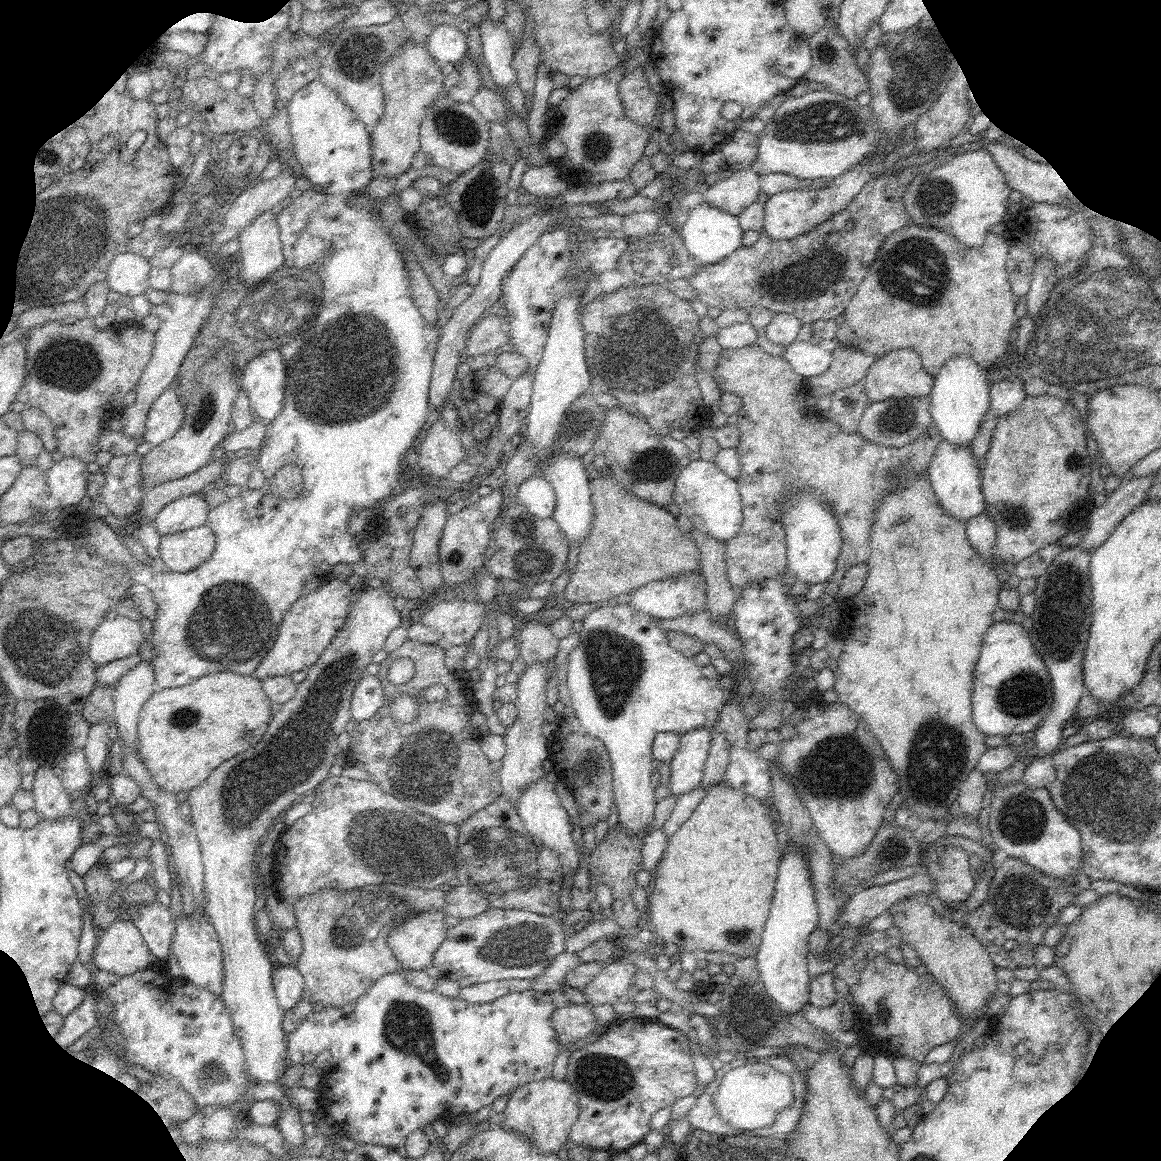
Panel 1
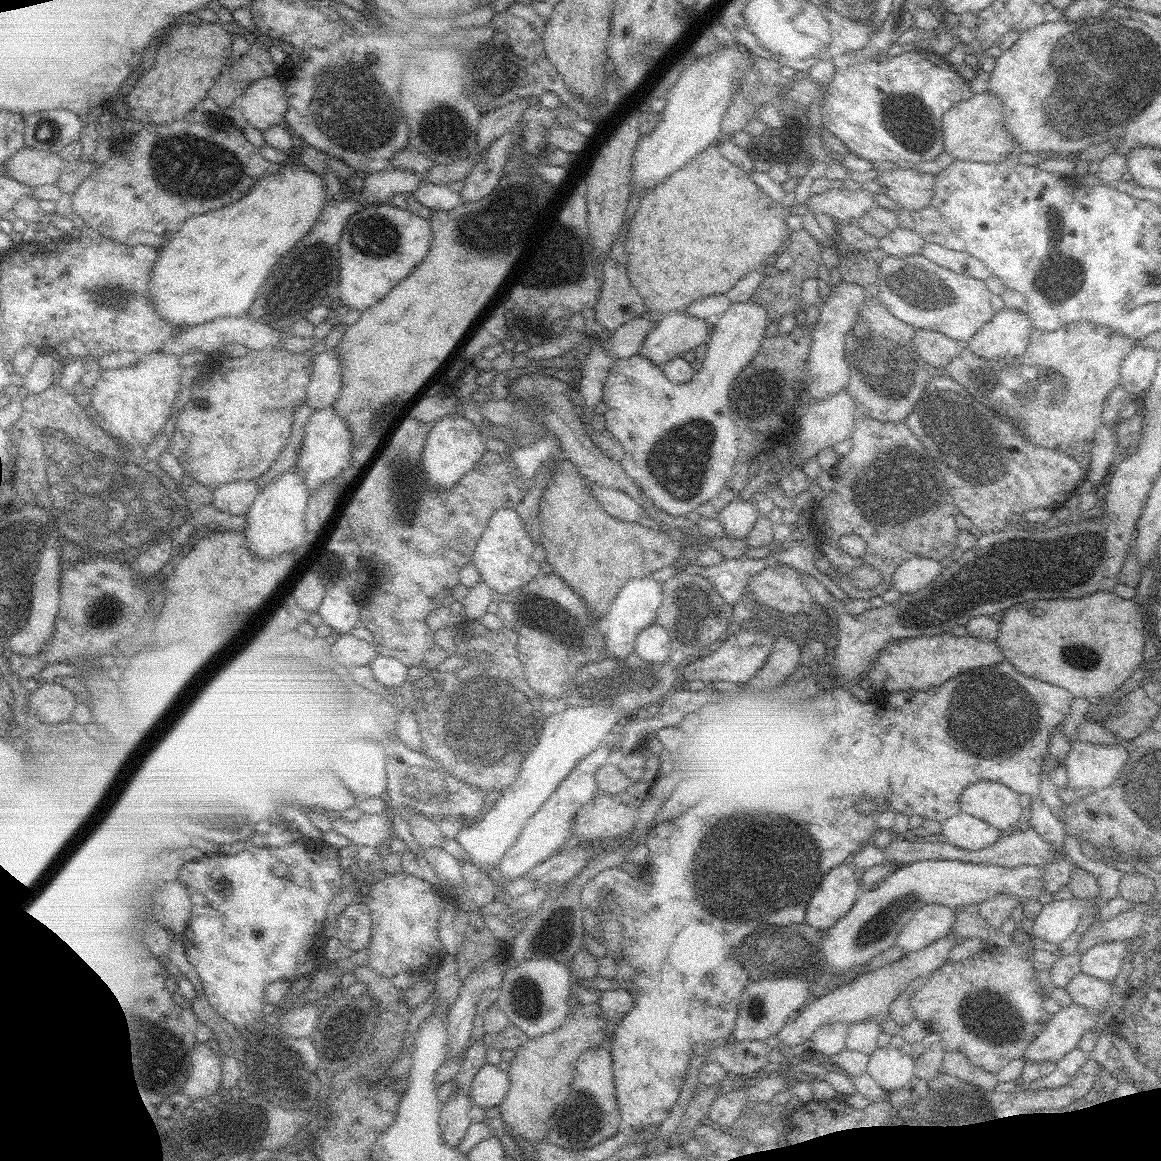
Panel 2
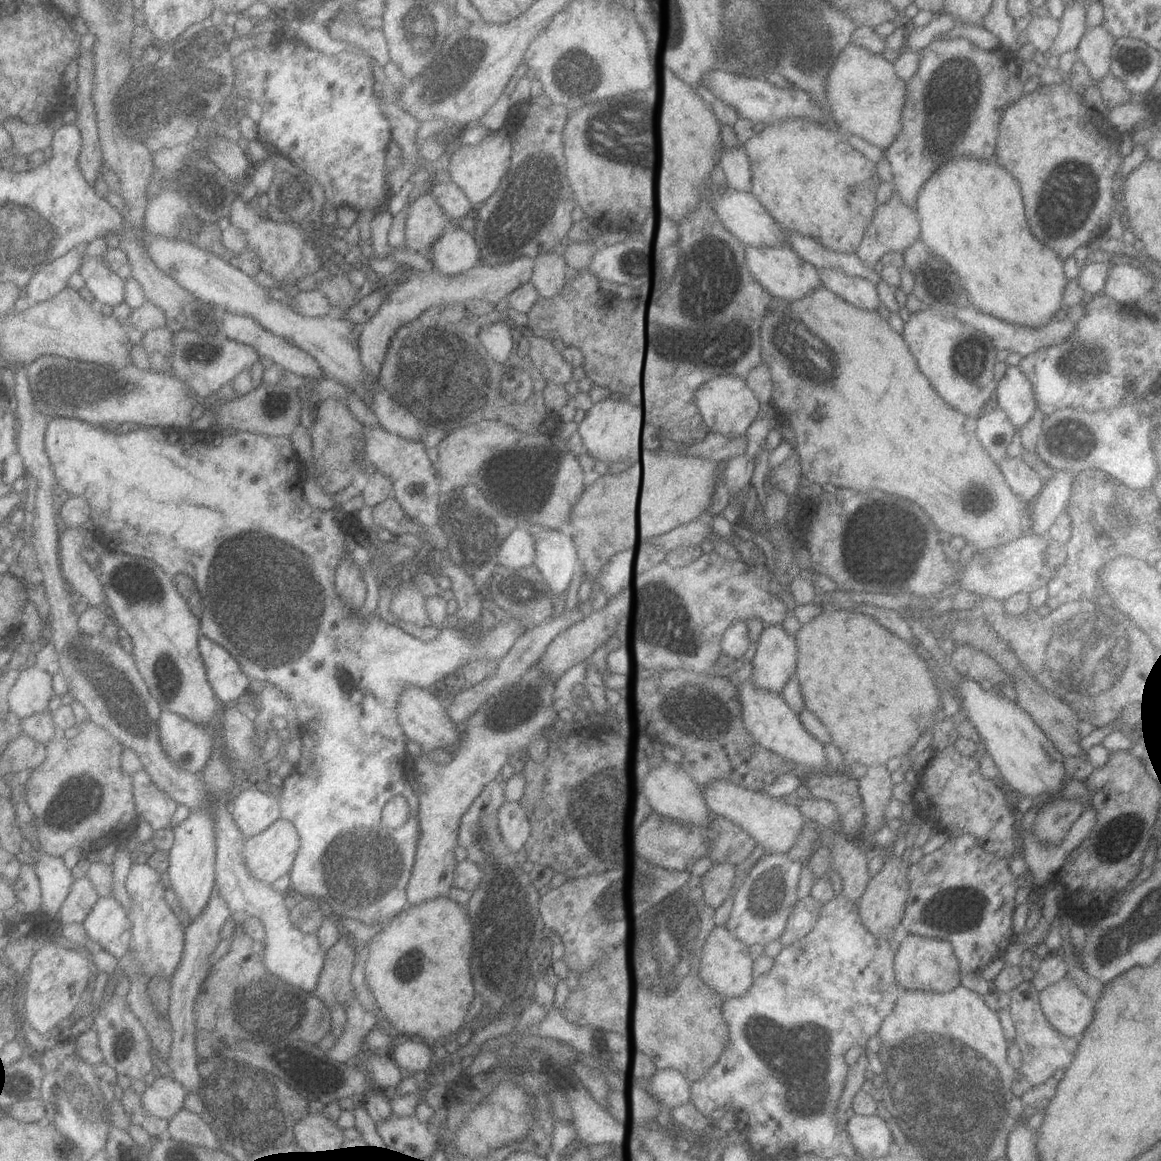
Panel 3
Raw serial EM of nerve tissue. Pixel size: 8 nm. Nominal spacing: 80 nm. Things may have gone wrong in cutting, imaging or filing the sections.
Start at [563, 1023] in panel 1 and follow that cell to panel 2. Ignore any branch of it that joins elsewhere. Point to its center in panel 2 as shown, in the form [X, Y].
[912, 190]

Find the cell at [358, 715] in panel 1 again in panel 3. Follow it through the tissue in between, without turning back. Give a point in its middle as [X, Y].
[513, 823]

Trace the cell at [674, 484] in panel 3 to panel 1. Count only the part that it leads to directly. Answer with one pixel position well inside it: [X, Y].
[633, 542]

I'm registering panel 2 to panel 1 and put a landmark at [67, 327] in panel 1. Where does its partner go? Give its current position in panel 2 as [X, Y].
[968, 1051]

